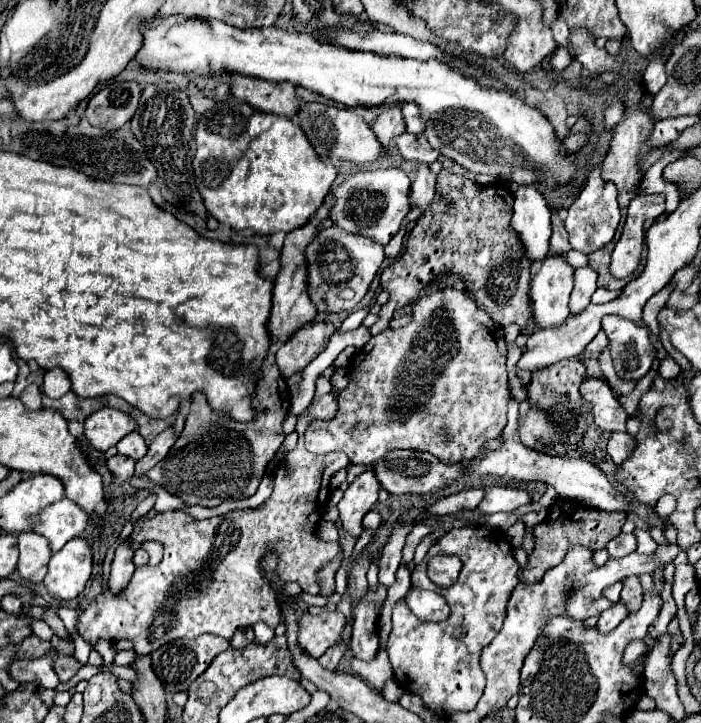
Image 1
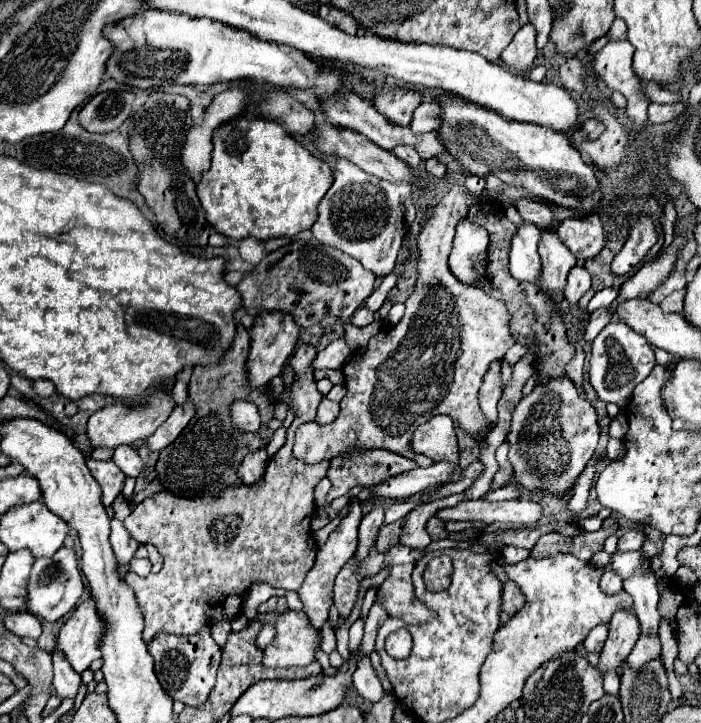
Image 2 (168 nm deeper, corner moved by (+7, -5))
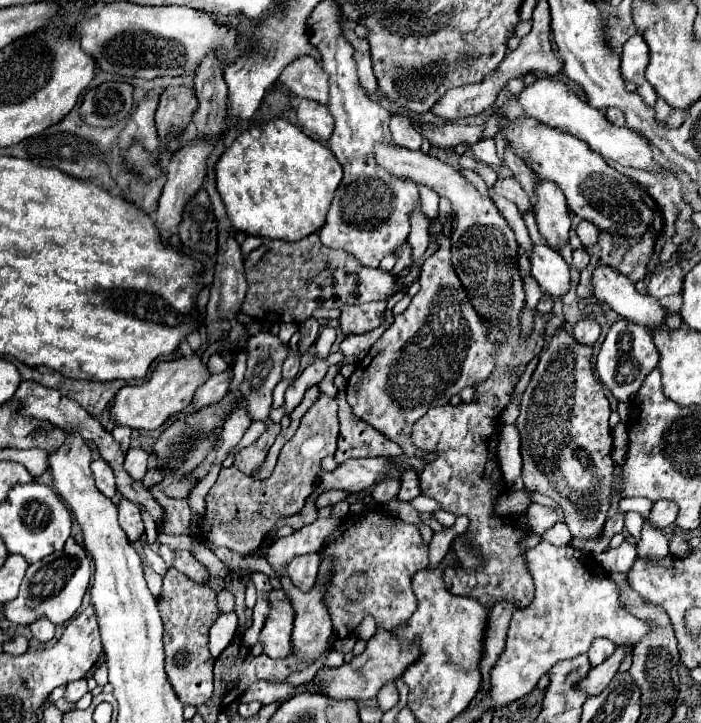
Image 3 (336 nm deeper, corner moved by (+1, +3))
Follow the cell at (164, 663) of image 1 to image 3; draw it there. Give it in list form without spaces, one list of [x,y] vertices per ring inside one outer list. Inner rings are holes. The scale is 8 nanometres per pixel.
[[[168,568],[162,586],[162,598],[158,600],[158,610],[164,622],[164,646],[166,646],[166,674],[184,704],[200,706],[212,698],[212,666],[214,658],[208,650],[208,630],[218,618],[216,592],[190,580],[176,568]]]

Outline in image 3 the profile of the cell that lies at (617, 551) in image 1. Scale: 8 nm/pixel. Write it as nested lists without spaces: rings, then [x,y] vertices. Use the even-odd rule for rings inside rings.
[[[658,500],[654,502],[652,510],[650,510],[650,516],[648,516],[648,522],[654,526],[654,528],[666,528],[670,526],[678,516],[678,506],[674,506],[674,502],[666,502],[666,500]]]

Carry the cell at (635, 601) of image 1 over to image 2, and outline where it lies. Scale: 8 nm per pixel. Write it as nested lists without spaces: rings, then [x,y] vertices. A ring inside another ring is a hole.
[[[618,610],[612,616],[608,640],[604,644],[604,650],[600,654],[600,662],[596,668],[602,674],[608,670],[616,670],[630,656],[638,636],[640,636],[640,626],[636,622],[636,616],[630,612]]]

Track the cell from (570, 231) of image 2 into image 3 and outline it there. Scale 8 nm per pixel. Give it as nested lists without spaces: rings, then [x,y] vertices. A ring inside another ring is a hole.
[[[582,220],[582,222],[578,224],[578,228],[576,228],[576,234],[578,234],[578,238],[580,238],[580,242],[582,242],[584,246],[592,246],[592,244],[598,242],[600,230],[598,230],[598,226],[594,226],[592,222]]]

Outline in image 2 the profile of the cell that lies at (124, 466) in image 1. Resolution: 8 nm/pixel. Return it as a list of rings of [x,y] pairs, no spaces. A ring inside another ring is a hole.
[[[90,458],[88,460],[88,470],[102,488],[102,504],[110,506],[112,500],[116,498],[116,494],[122,490],[126,476],[122,474],[122,470],[118,470],[118,466],[112,460],[100,462],[100,460]]]

